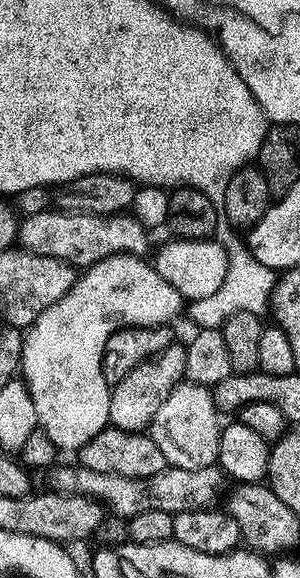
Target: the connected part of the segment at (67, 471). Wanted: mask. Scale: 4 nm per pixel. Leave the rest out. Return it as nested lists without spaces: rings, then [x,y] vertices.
[[[55,466],[46,473],[52,489],[77,496],[90,496],[99,501],[108,513],[124,518],[137,514],[145,514],[145,510],[165,510],[172,514],[185,510],[197,510],[214,505],[215,494],[219,486],[221,472],[218,467],[201,470],[181,470],[168,466],[161,474],[153,474],[149,478],[125,478],[121,474],[97,474],[97,470],[89,470],[82,466],[75,468],[59,468]]]

